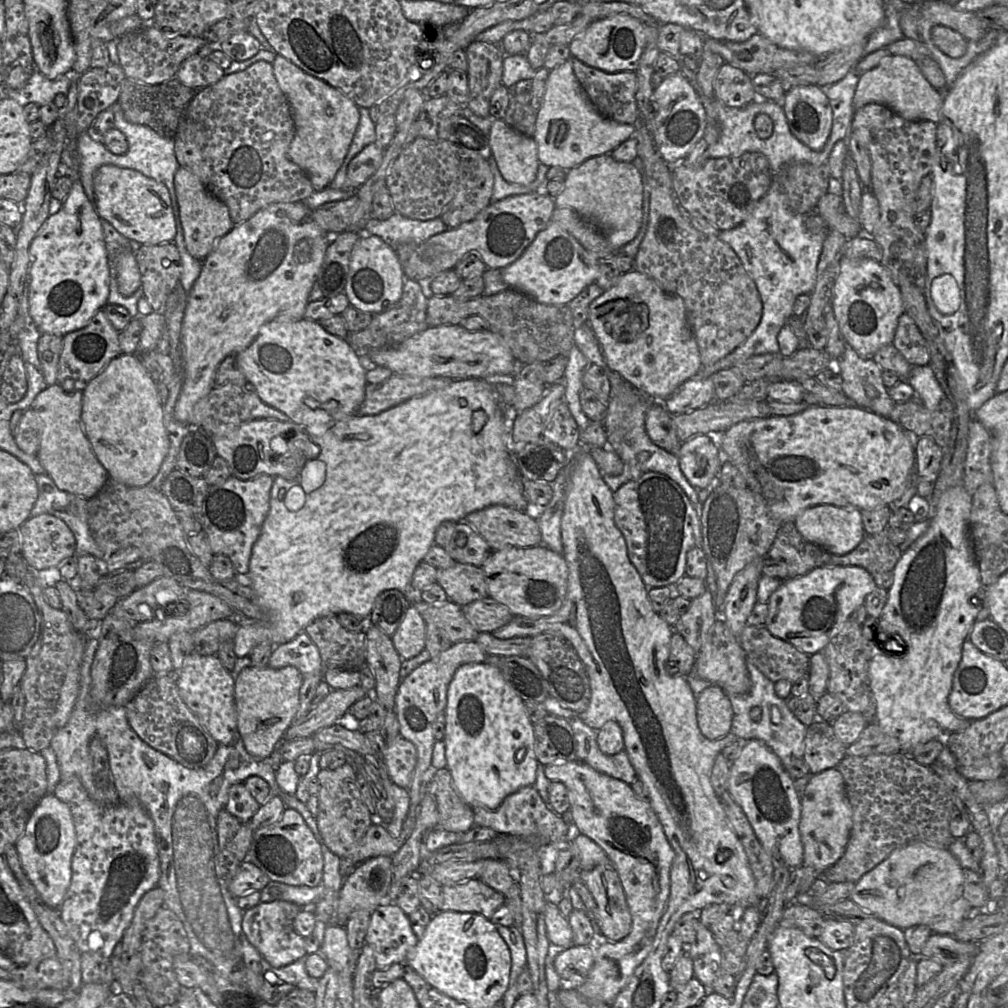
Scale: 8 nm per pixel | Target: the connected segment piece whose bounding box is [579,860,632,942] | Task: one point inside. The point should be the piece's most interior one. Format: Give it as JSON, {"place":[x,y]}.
{"place":[612,915]}

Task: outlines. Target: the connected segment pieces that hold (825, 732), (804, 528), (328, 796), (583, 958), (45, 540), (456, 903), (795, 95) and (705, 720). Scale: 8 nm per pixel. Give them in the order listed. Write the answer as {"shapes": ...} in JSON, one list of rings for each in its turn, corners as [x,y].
{"shapes":[[[[817,719],[807,726],[803,760],[812,775],[836,766],[846,757],[847,747],[836,736],[832,722]]],[[[829,504],[813,506],[802,511],[793,523],[807,541],[835,555],[848,554],[866,535],[861,511],[857,508],[843,508]]],[[[348,763],[333,770],[321,770],[316,779],[320,785],[318,815],[315,817],[318,829],[329,850],[344,858],[355,852],[372,825],[371,814],[361,798],[355,773]]],[[[571,946],[554,958],[554,968],[561,979],[562,989],[576,989],[582,985],[594,964],[594,949],[589,946]]],[[[51,514],[29,517],[19,528],[21,555],[31,570],[58,568],[63,560],[73,557],[76,549],[74,534],[67,524]]],[[[475,878],[456,885],[442,886],[439,911],[477,913],[490,919],[505,903],[505,897],[480,879]]],[[[818,85],[787,88],[782,106],[791,133],[814,151],[825,146],[833,122],[828,97]]],[[[720,686],[704,689],[697,697],[696,707],[698,726],[707,739],[718,740],[731,732],[732,703]]]]}

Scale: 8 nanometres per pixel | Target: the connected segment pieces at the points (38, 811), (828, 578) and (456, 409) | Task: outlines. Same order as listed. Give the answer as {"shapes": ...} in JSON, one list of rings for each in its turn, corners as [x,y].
{"shapes":[[[[54,794],[41,798],[15,844],[21,866],[39,897],[48,906],[59,909],[72,875],[72,857],[76,847],[75,826],[69,806]]],[[[824,566],[782,582],[768,601],[765,627],[809,656],[822,651],[843,624],[877,587],[872,575],[859,566]]],[[[460,379],[453,380],[449,385],[433,390],[426,394],[413,397],[408,399],[401,404],[394,406],[390,409],[387,409],[377,415],[352,415],[346,417],[342,420],[336,422],[328,431],[325,432],[322,436],[313,436],[309,435],[304,431],[302,433],[298,433],[296,441],[296,447],[304,452],[304,456],[306,457],[306,462],[302,467],[300,473],[293,479],[286,479],[282,476],[274,477],[274,483],[272,485],[270,491],[270,508],[269,512],[263,522],[261,533],[252,547],[252,553],[249,561],[249,571],[247,576],[243,576],[246,582],[253,589],[259,605],[266,611],[266,618],[264,619],[239,619],[240,624],[238,631],[234,637],[234,653],[237,657],[245,657],[249,656],[251,650],[260,643],[268,642],[272,646],[280,645],[291,641],[295,636],[297,636],[300,632],[304,631],[304,628],[314,619],[326,615],[337,615],[342,612],[351,613],[355,616],[362,617],[368,620],[372,607],[374,605],[375,599],[381,594],[383,591],[390,589],[397,589],[404,594],[404,596],[411,602],[418,598],[417,594],[413,591],[411,586],[412,575],[417,567],[417,565],[424,560],[424,556],[430,546],[434,543],[434,532],[437,526],[444,520],[453,520],[453,521],[465,521],[465,518],[471,512],[484,509],[490,505],[504,505],[507,507],[512,507],[520,511],[530,511],[531,504],[527,500],[525,494],[522,492],[522,489],[519,486],[519,483],[516,481],[517,469],[515,462],[513,461],[513,456],[509,451],[509,441],[511,440],[511,428],[509,422],[506,422],[504,416],[504,408],[499,401],[499,397],[495,393],[494,389],[490,385],[490,383],[485,379]]]]}

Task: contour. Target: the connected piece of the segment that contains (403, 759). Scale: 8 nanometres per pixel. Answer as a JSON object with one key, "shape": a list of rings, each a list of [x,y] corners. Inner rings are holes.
{"shape":[[[400,735],[391,744],[386,745],[383,760],[391,781],[408,789],[417,763],[415,745]]]}

